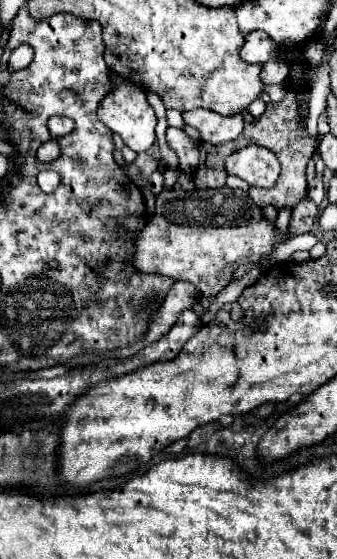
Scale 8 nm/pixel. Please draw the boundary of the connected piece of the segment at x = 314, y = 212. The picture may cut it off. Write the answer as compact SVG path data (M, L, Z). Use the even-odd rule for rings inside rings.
M305 196L295 208L293 208L293 220L289 224L291 232L293 234L305 234L311 230L313 222L319 218L319 206L309 198Z

